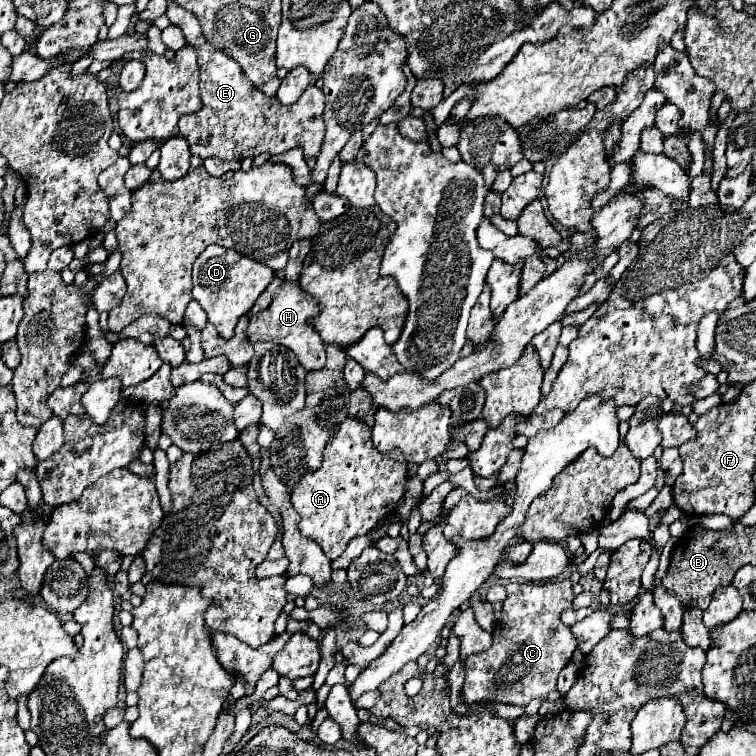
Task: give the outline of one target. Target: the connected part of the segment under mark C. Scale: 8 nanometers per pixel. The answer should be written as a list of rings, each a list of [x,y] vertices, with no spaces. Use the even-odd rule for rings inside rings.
[[[564,578],[562,582],[548,582],[548,584],[526,584],[526,582],[510,582],[506,584],[508,598],[502,604],[502,618],[498,620],[492,632],[492,648],[480,654],[472,654],[466,660],[466,680],[462,696],[468,704],[472,702],[502,702],[510,706],[526,706],[532,698],[542,698],[556,688],[556,678],[560,670],[568,664],[576,642],[574,634],[568,626],[560,622],[564,610],[572,606],[572,582]]]

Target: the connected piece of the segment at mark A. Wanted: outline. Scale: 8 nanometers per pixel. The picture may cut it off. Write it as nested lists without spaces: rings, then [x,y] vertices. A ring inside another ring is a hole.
[[[346,418],[340,424],[340,428],[336,430],[336,434],[330,438],[330,442],[326,444],[322,466],[316,472],[306,474],[298,482],[298,486],[292,490],[292,506],[302,516],[302,520],[298,524],[300,532],[304,536],[312,538],[314,542],[318,542],[330,560],[338,558],[354,536],[364,536],[384,516],[394,514],[398,500],[404,496],[406,478],[408,478],[406,476],[406,460],[402,458],[402,454],[378,452],[370,440],[370,428],[356,418]]]

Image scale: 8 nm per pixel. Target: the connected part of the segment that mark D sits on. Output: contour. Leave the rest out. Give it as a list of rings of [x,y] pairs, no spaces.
[[[216,244],[208,246],[192,268],[192,298],[198,300],[202,310],[208,314],[208,322],[214,324],[218,334],[222,338],[232,338],[236,322],[242,314],[248,314],[248,310],[254,306],[258,296],[266,290],[270,280],[274,278],[274,272],[260,262],[250,260],[248,256],[242,256],[230,248],[220,248]]]

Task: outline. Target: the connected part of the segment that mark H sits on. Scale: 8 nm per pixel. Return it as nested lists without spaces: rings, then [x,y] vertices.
[[[286,280],[282,282],[280,290],[274,294],[272,304],[258,314],[252,316],[248,326],[248,340],[250,342],[266,342],[272,340],[276,344],[282,344],[290,348],[298,362],[306,370],[320,370],[326,364],[326,354],[324,354],[324,342],[320,334],[314,330],[314,326],[309,320],[320,314],[318,301],[300,290],[298,284],[290,286]]]

